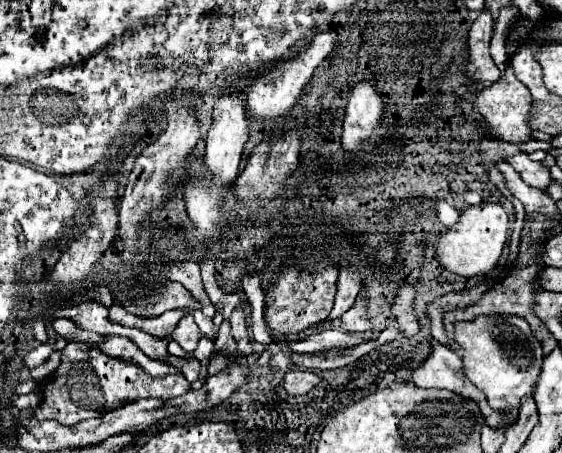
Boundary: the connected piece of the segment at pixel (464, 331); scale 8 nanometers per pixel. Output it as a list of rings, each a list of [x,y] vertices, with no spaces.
[[[485,314],[477,316],[471,322],[455,322],[455,338],[457,346],[461,348],[461,360],[463,360],[463,374],[487,396],[489,406],[493,410],[505,410],[509,406],[519,408],[519,400],[527,394],[531,394],[533,384],[541,372],[541,344],[533,336],[529,324],[521,316],[513,314]]]

